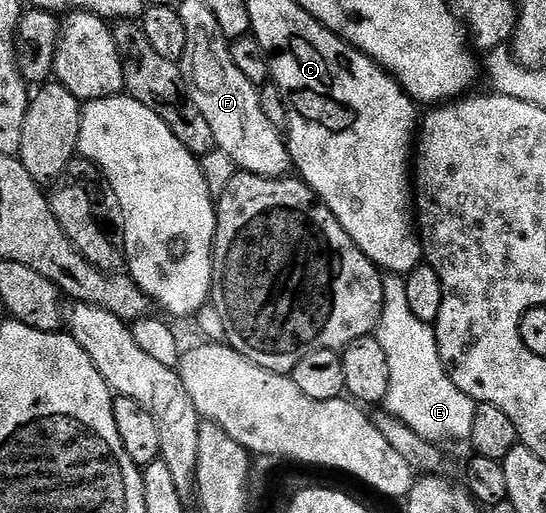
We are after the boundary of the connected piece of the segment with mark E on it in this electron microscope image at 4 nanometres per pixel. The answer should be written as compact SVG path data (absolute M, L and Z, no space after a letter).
M403 275L384 276L384 309L374 335L388 363L388 393L384 396L388 416L432 444L443 445L443 440L467 441L472 435L477 403L458 390L448 376L438 350L435 327L410 311Z

